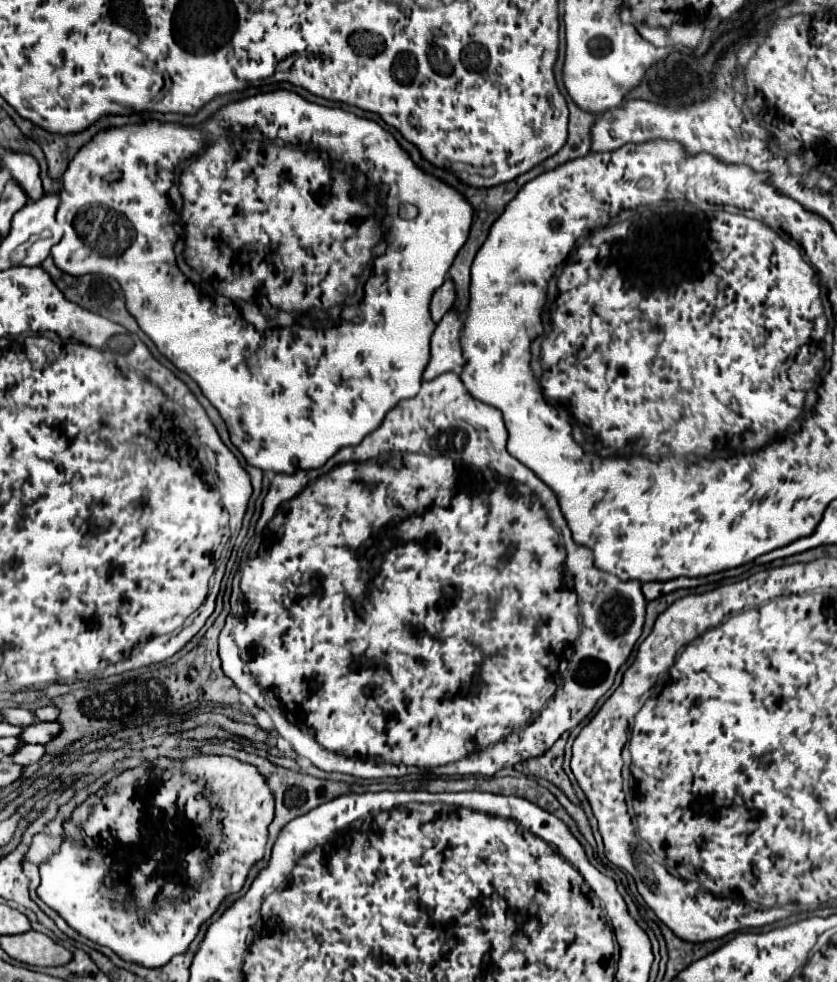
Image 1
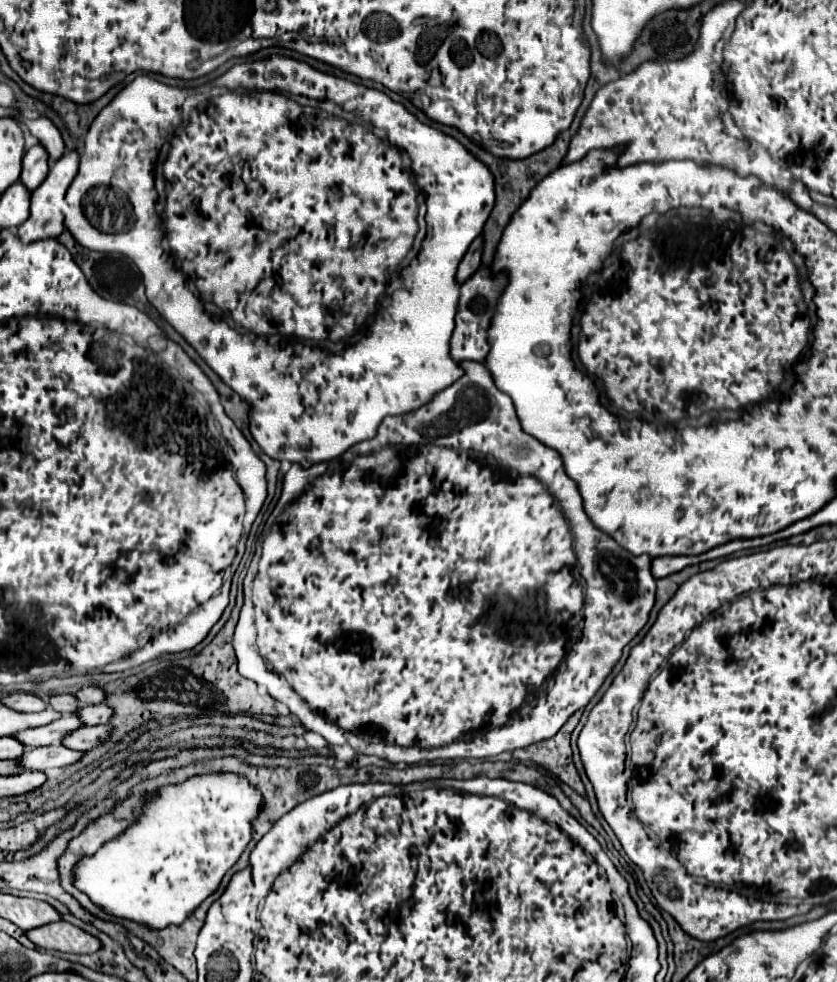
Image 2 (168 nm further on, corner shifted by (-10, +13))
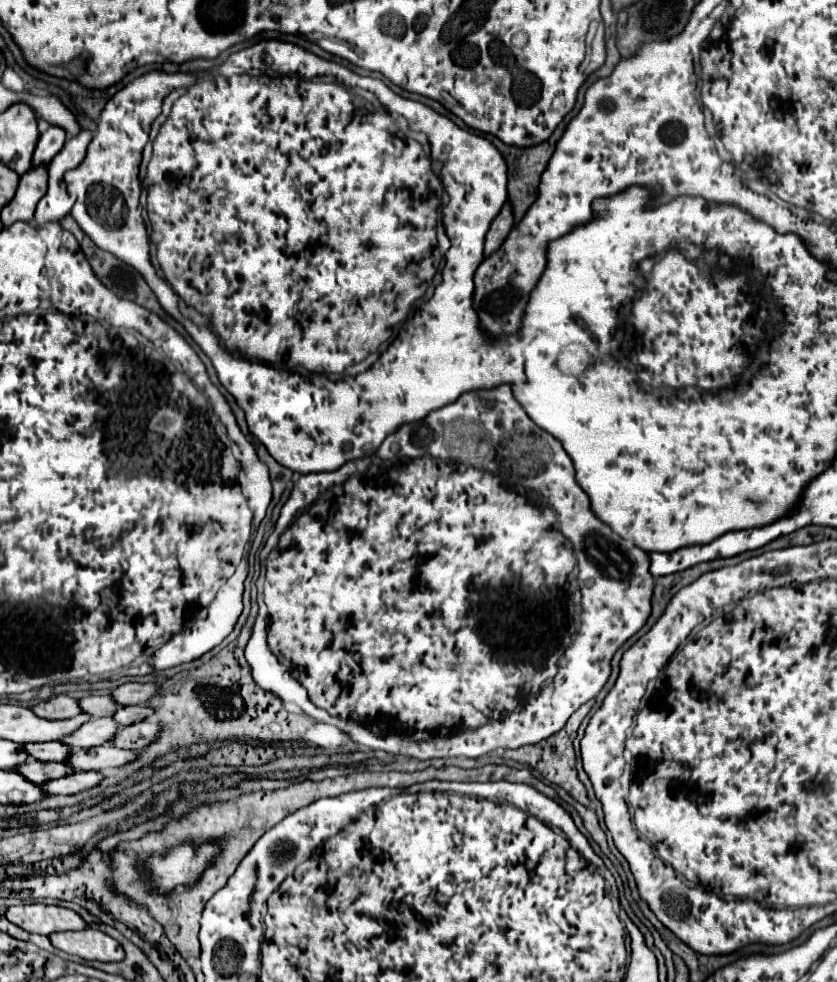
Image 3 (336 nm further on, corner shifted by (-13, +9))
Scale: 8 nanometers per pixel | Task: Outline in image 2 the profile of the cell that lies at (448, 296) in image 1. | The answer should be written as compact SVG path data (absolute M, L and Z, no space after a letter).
M477 237L477 239L469 245L463 261L459 263L459 269L457 269L457 281L459 281L459 283L463 283L463 281L469 277L469 273L477 271L477 267L481 265L481 253L483 253L483 237Z

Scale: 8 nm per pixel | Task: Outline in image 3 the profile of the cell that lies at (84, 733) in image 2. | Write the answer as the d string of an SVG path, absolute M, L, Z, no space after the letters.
M142 721L130 727L118 727L114 739L108 743L120 749L142 749L144 745L156 739L156 733L158 733L158 723Z

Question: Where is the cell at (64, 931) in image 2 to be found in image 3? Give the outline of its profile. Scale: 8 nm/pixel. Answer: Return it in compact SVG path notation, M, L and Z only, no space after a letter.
M84 929L84 931L64 931L48 935L50 943L70 955L78 955L86 961L120 961L124 959L124 949L104 935L102 931Z

